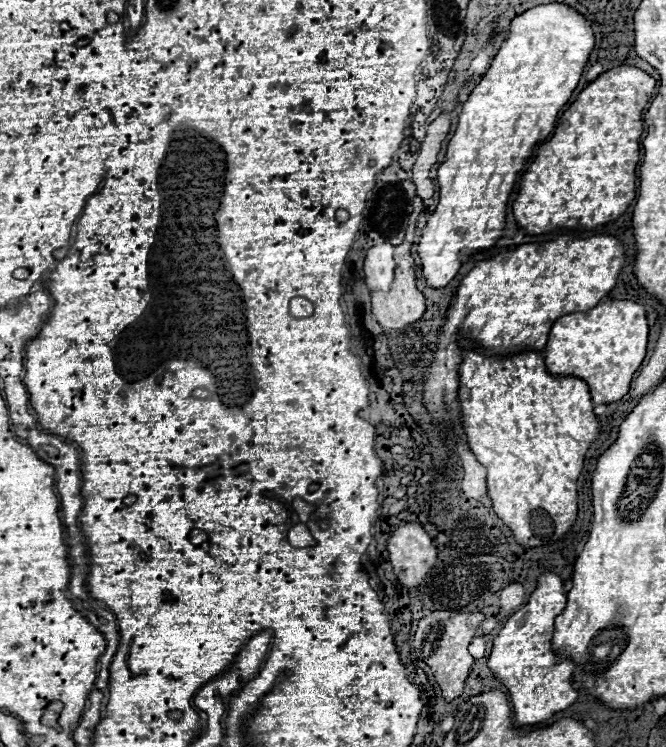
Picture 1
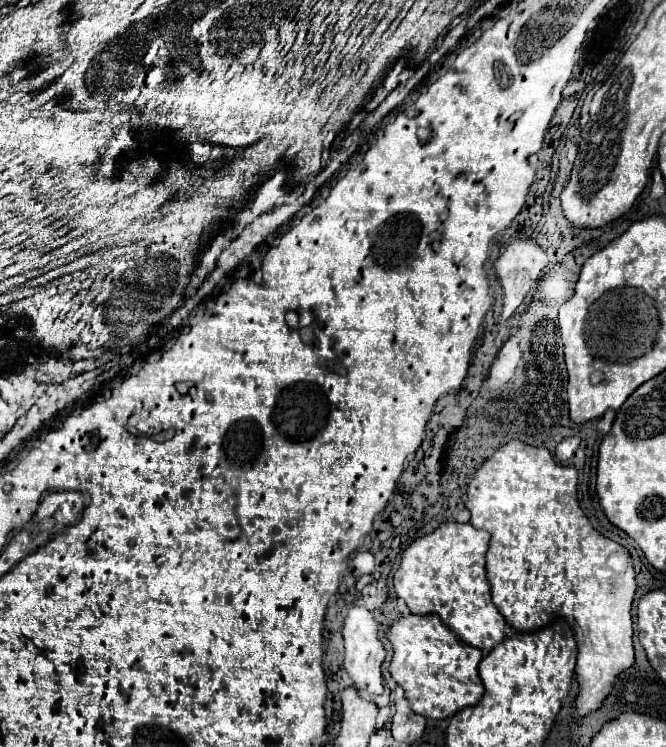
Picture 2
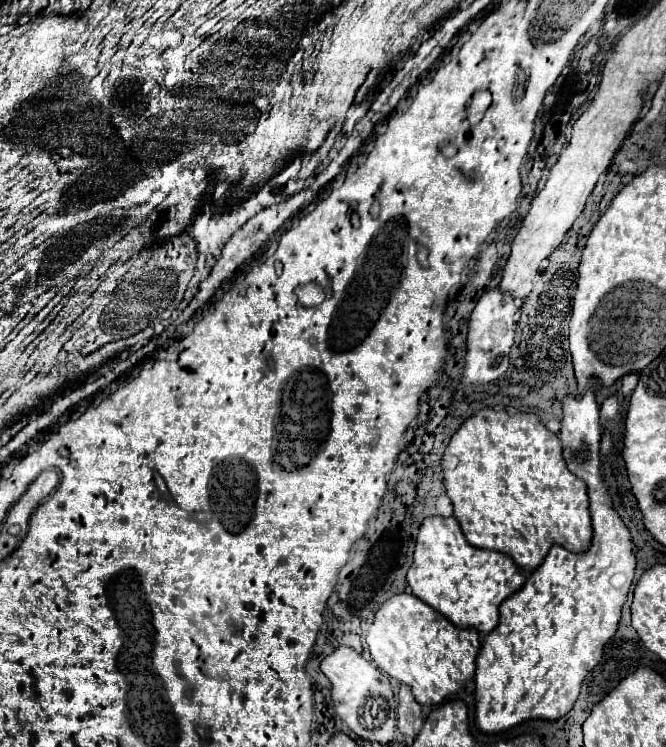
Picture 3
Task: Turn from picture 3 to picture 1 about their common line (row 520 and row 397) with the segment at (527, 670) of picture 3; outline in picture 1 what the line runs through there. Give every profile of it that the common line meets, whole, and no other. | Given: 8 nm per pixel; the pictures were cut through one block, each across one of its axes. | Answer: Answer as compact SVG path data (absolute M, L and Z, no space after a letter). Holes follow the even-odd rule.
M610 300L588 312L574 312L558 318L548 334L544 360L550 374L576 376L590 386L594 404L610 404L626 396L634 372L646 356L648 322L640 304Z

